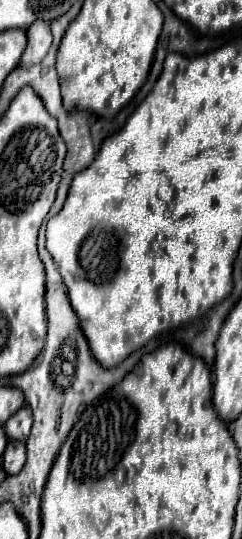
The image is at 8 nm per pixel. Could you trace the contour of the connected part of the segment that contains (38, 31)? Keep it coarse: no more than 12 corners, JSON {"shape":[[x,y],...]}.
{"shape":[[34,22],[26,30],[28,46],[22,54],[22,66],[42,62],[52,32],[46,22]]}

